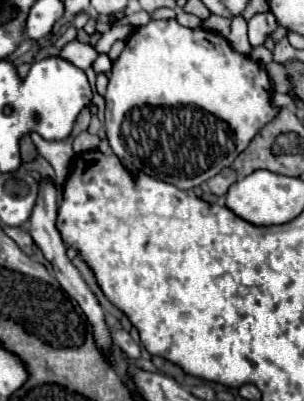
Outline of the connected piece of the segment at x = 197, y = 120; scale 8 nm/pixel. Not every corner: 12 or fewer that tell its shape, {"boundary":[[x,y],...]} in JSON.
{"boundary":[[177,20],[133,30],[111,150],[181,190],[277,110],[263,64]]}

